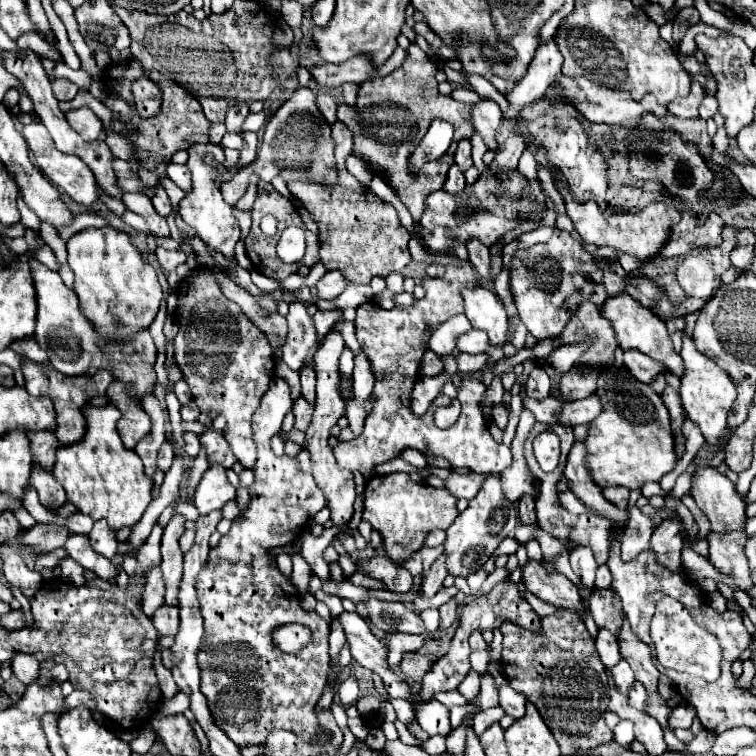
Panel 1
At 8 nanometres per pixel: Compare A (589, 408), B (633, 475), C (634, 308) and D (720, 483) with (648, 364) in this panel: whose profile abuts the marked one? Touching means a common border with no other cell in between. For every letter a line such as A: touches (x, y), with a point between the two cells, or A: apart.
A: apart
B: touches (628, 370)
C: touches (649, 357)
D: apart

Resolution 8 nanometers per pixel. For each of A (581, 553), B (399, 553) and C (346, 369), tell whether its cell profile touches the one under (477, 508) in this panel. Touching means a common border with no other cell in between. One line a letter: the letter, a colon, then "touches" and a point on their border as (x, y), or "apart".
A: apart
B: touches (452, 521)
C: apart

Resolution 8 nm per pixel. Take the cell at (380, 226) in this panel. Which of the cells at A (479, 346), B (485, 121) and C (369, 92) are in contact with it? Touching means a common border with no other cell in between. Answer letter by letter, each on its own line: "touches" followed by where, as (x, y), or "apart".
A: apart
B: apart
C: touches (352, 141)

